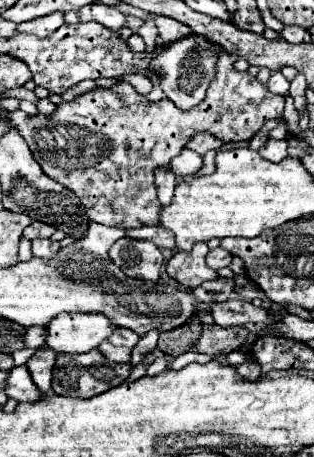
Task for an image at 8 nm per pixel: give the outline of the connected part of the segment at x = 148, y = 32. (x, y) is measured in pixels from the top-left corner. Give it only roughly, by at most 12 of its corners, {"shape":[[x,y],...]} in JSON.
{"shape":[[151,19],[141,25],[137,33],[147,45],[145,53],[157,47],[157,31]]}

